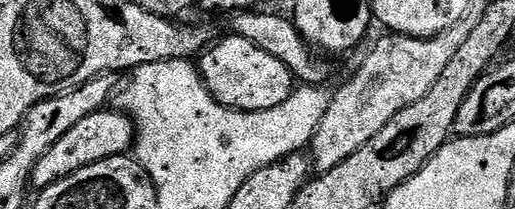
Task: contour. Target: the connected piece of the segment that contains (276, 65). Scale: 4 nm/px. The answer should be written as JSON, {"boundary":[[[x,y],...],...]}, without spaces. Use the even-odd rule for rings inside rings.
{"boundary":[[[237,36],[229,37],[218,43],[215,41],[200,58],[202,79],[213,98],[220,104],[242,111],[272,109],[288,100],[296,87],[290,69],[280,64],[276,56],[268,56],[264,48],[256,48],[256,44]]]}

